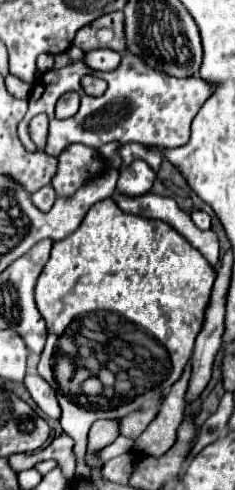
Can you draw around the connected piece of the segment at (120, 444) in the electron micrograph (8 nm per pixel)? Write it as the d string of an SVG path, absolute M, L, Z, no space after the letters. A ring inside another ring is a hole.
M118 436L118 438L116 438L110 446L106 446L98 456L100 456L102 462L106 462L106 460L110 460L110 458L116 458L116 456L124 454L124 452L130 452L130 450L132 450L132 444L134 444L134 440L124 438L124 436Z

